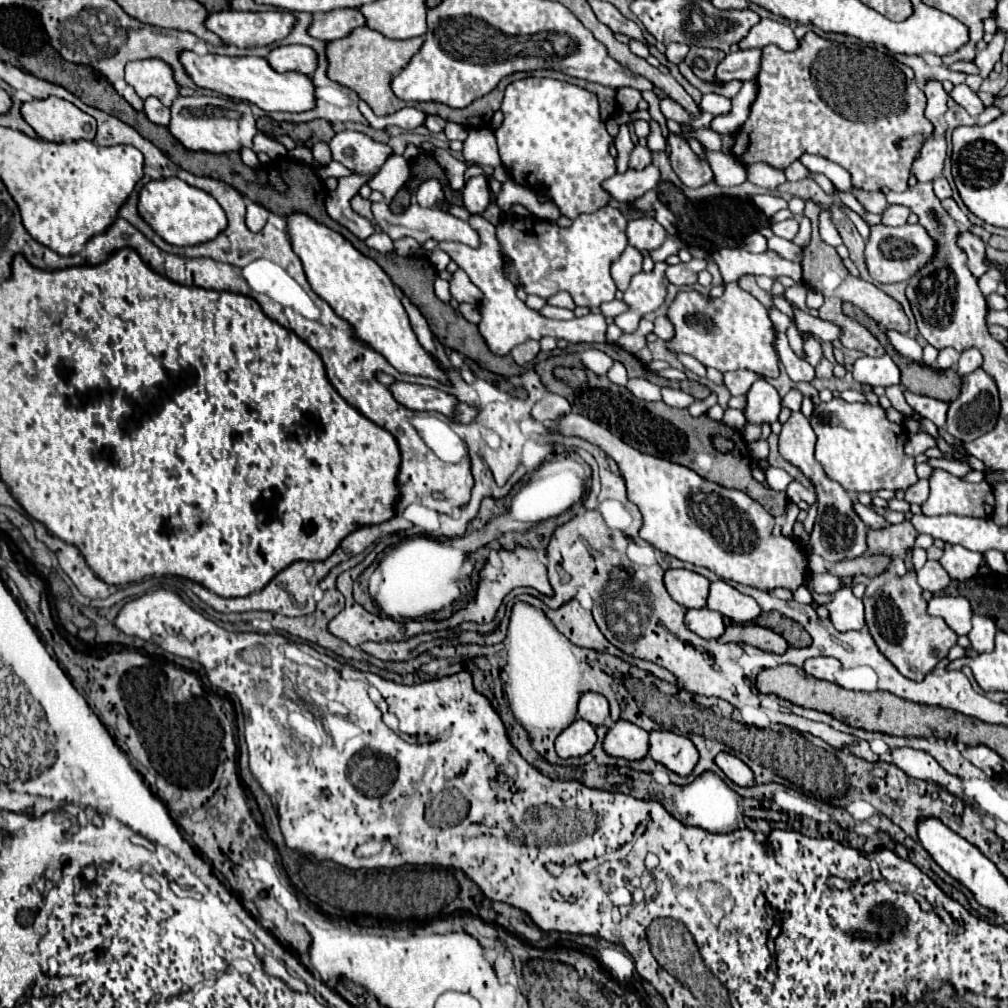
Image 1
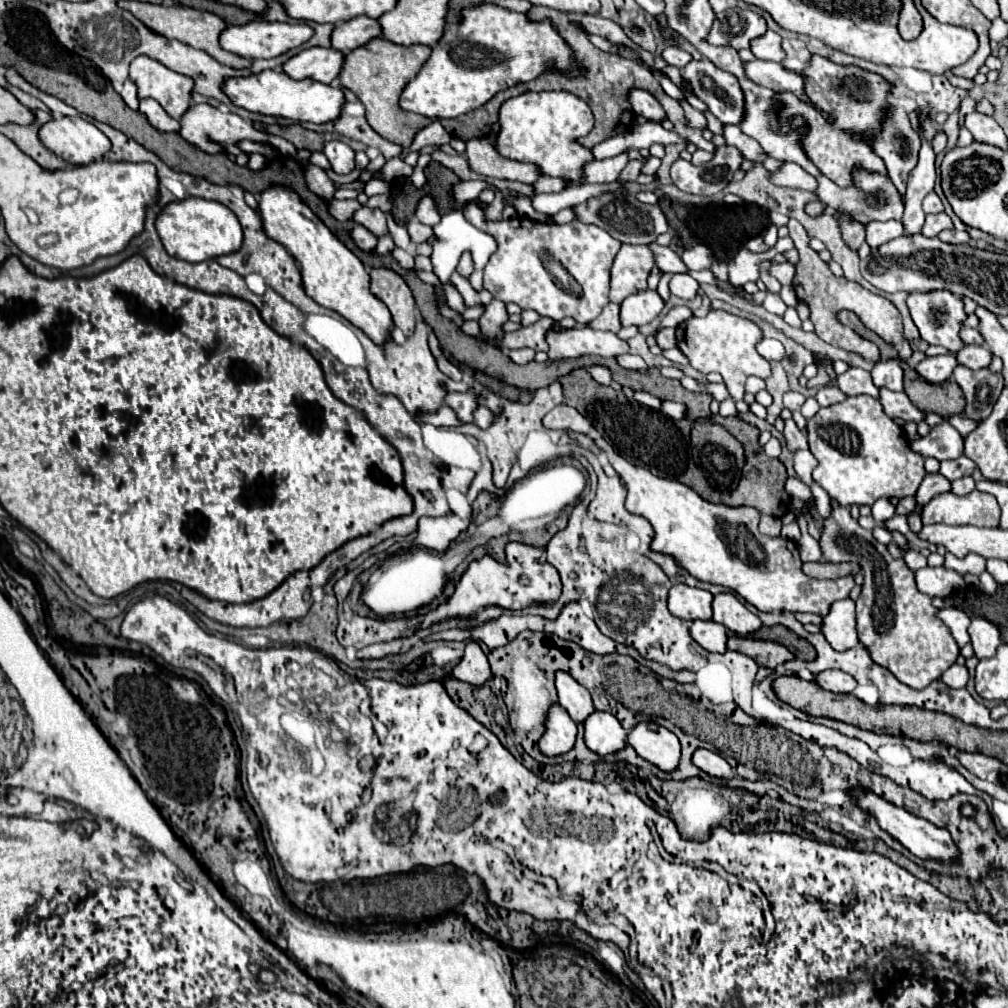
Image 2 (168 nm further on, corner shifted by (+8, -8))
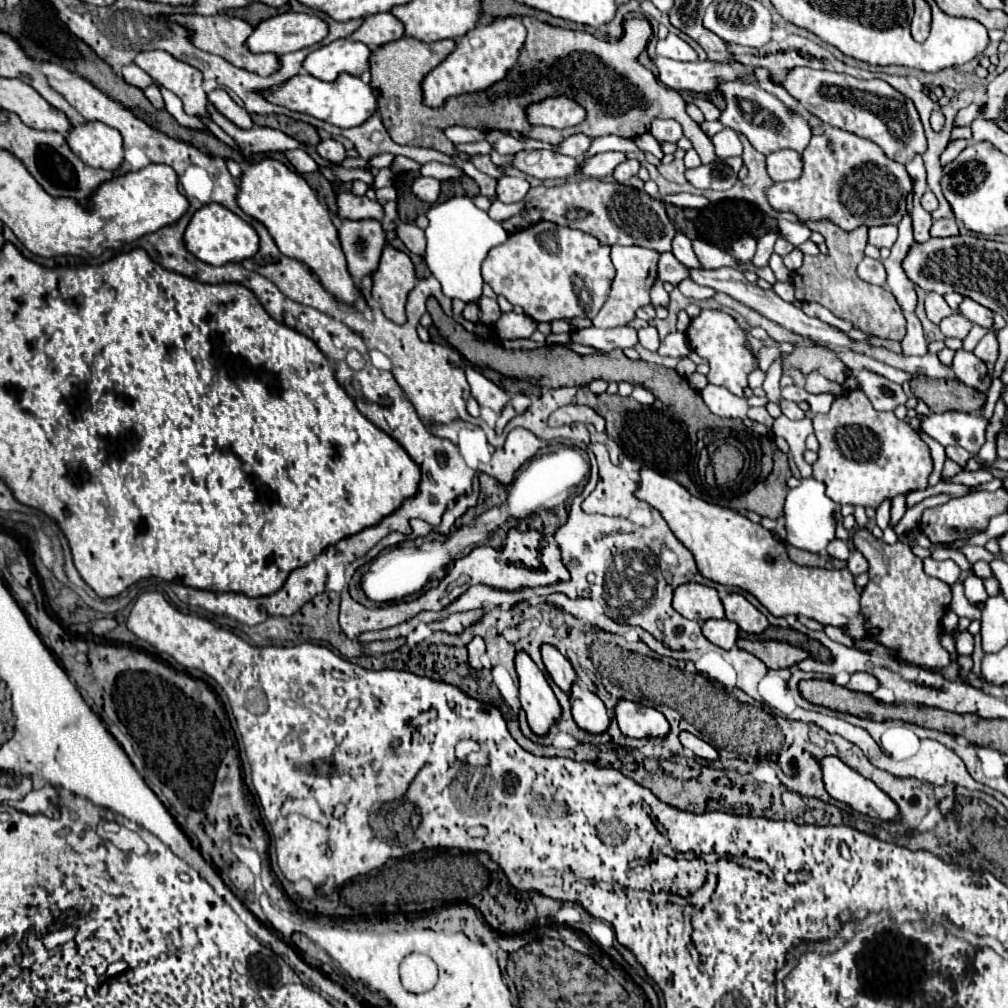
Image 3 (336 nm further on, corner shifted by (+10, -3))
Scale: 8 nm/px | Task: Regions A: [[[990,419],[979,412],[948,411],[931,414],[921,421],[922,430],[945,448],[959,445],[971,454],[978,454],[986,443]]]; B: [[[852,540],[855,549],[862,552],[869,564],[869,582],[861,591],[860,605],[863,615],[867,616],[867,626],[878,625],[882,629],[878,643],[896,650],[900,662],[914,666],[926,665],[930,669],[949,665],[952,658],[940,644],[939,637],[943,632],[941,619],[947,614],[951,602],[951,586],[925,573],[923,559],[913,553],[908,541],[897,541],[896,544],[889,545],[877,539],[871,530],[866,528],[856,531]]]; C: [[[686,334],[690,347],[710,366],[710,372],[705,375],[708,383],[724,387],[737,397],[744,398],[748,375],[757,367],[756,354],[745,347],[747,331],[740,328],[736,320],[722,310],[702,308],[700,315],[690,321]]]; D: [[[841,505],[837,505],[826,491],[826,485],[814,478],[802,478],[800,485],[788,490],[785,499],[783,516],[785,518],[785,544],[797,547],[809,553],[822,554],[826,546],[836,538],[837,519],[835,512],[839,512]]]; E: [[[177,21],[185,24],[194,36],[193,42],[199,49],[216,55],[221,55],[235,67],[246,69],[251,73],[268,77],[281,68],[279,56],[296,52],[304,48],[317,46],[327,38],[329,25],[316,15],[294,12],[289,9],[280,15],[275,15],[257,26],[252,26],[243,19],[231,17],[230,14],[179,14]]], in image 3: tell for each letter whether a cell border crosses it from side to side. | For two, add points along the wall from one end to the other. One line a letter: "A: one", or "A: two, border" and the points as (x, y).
A: one
B: one
C: one
D: one
E: two, border (255, 26), (247, 37), (246, 46), (254, 53), (275, 53), (278, 56)

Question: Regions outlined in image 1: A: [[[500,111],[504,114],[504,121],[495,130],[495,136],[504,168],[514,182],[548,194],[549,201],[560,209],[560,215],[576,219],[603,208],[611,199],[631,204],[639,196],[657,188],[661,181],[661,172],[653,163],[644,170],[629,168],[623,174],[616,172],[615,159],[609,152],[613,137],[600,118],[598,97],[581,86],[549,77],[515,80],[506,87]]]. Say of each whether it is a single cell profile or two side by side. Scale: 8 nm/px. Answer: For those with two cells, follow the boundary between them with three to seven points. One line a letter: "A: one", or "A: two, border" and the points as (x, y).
A: two, border (616, 173), (608, 177), (600, 185), (611, 198)

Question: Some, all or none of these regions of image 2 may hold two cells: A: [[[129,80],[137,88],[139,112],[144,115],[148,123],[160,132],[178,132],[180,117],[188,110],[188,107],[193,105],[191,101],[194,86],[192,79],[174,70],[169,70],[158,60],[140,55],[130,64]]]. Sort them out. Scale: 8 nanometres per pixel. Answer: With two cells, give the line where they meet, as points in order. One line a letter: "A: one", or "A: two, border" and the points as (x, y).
A: two, border (139, 101), (143, 97), (151, 97), (170, 116), (178, 120)

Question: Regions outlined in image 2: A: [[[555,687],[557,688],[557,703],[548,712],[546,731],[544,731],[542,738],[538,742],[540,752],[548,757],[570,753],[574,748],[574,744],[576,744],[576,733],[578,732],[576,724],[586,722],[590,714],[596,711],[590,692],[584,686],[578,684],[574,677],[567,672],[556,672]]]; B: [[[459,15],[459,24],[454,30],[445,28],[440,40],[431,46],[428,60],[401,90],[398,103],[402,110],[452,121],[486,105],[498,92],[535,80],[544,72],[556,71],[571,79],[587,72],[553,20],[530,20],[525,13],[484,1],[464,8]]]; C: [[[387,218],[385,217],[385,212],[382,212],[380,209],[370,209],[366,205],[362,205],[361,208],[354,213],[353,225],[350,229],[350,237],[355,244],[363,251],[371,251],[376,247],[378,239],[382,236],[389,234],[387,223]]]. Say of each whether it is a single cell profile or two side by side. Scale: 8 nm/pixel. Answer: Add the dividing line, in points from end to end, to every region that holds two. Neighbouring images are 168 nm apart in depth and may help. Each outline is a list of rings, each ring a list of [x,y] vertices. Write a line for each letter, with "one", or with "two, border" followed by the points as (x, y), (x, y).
A: two, border (557, 703), (567, 713), (577, 722)
B: one
C: two, border (355, 223), (363, 225), (377, 239)

